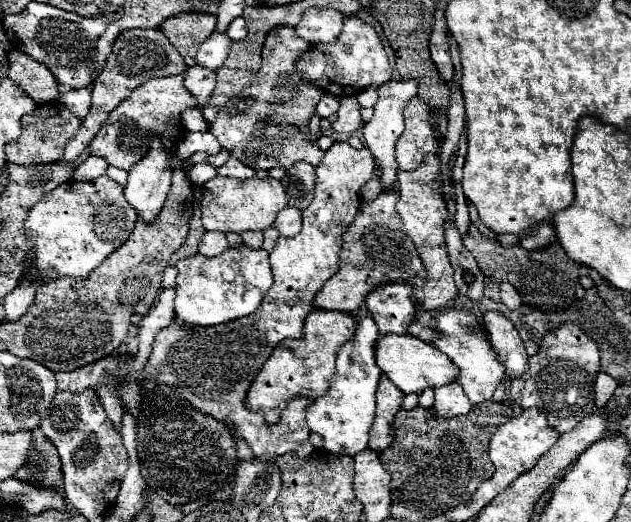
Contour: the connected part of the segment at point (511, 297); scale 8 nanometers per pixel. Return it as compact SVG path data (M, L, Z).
M501 282L499 284L499 292L501 292L501 302L509 308L509 310L517 310L521 306L521 298L515 290L515 286L507 284L507 282Z

